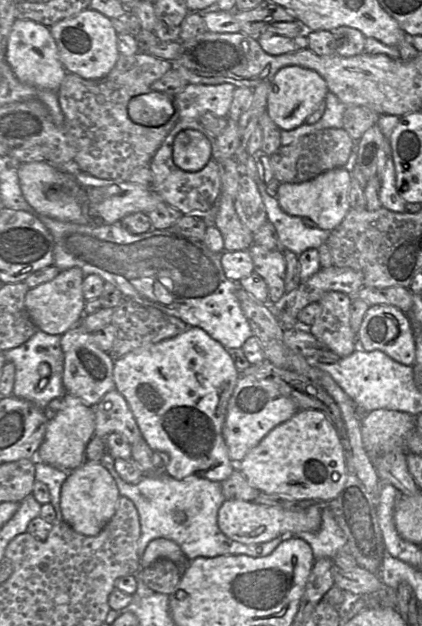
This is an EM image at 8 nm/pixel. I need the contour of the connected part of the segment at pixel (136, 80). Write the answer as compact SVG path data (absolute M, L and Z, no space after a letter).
M145 52L131 56L120 54L114 68L103 78L85 79L67 72L58 90L59 105L64 115L67 133L76 142L77 154L68 168L78 168L96 178L128 181L132 172L138 167L149 166L154 154L162 142L179 121L179 110L162 126L147 127L133 122L128 115L130 100L138 95L152 92L151 86L172 69L170 61L156 58Z

